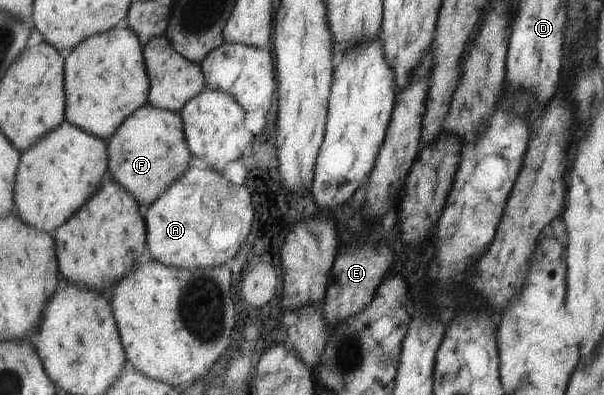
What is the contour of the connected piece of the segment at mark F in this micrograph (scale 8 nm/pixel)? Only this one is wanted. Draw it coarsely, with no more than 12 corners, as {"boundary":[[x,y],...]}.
{"boundary":[[143,106],[107,141],[111,180],[151,207],[194,156],[180,112]]}

